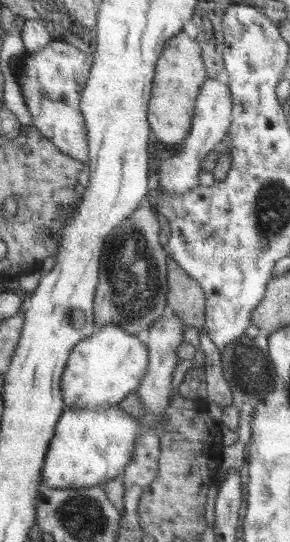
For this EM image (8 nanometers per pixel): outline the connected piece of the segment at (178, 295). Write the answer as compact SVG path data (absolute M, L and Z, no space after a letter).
M167 257L168 309L187 327L205 328L205 295L200 285L176 261Z

